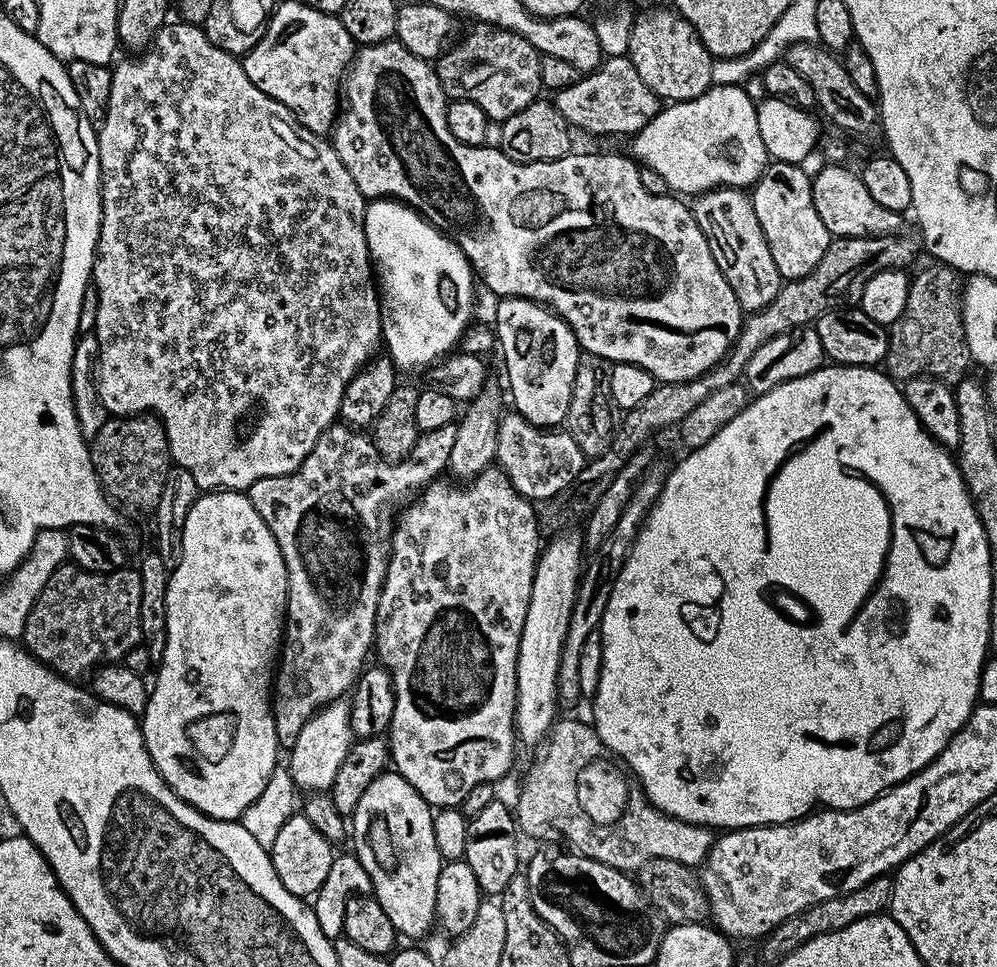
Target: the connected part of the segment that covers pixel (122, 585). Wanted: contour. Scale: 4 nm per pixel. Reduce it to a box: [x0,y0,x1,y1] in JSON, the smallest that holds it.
[22,562,142,682]

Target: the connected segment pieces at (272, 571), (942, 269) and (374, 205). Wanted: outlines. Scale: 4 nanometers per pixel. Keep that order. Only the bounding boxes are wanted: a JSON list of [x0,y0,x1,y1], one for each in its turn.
[[142,490,288,821],[883,262,974,385],[364,198,474,370]]

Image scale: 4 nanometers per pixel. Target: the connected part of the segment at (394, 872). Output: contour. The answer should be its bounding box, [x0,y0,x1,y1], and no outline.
[350,770,442,936]

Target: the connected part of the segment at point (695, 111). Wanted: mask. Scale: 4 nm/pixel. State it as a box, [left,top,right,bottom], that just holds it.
[631,84,770,196]

